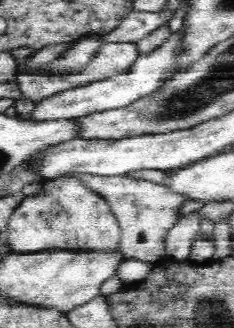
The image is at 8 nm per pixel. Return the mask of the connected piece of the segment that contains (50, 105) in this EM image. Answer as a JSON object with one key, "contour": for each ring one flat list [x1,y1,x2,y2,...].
{"contour":[[180,32,173,36,155,52,148,53,148,57,139,57,137,61,125,72,102,80,89,81,84,85,76,85,70,89,64,89,60,93,42,97,40,101,34,102,34,109,26,117,28,122,45,122,75,119,83,115,124,107,138,97,158,89,162,81,169,75,171,68,175,65,176,55,174,51,180,45]]}

